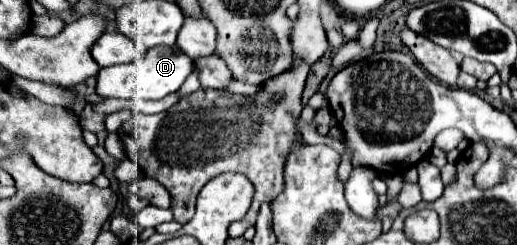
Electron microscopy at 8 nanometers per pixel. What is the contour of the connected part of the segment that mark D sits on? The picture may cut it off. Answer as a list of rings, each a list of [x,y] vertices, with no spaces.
[[[158,45],[158,47],[152,47],[146,53],[146,57],[140,55],[132,63],[100,69],[98,71],[100,81],[96,85],[96,93],[100,93],[100,97],[120,99],[162,99],[168,93],[178,91],[186,81],[186,77],[192,73],[192,69],[194,69],[194,61],[188,59],[188,55],[184,55],[176,45],[174,47]]]

